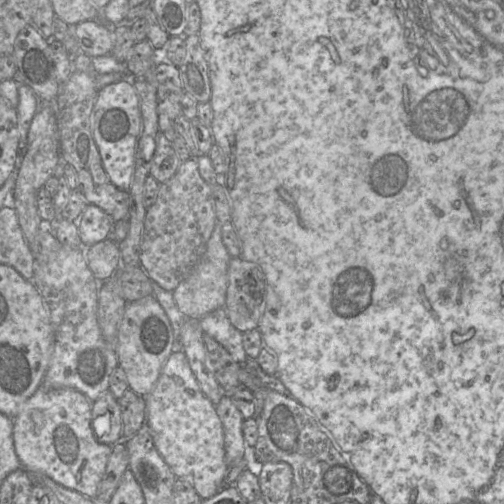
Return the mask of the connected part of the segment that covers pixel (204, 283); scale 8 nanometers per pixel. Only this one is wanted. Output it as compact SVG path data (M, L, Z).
M217 221L198 263L172 292L176 306L185 318L200 320L208 313L225 307L228 286L228 266L231 256L222 240L221 225Z

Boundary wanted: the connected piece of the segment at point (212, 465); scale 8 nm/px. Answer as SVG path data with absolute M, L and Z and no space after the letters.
M174 340L173 352L164 363L154 388L145 397L145 406L145 423L154 446L175 476L190 480L202 500L217 494L223 488L229 468L225 460L223 426L216 405L201 391L180 340Z

